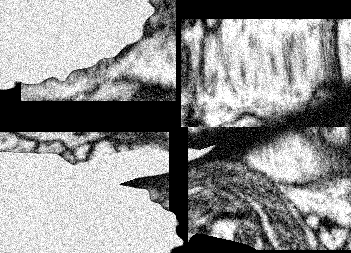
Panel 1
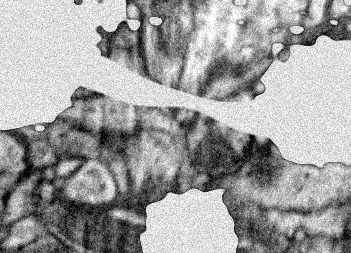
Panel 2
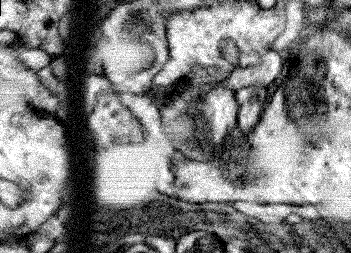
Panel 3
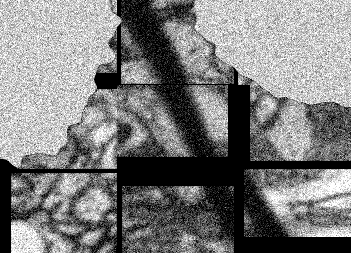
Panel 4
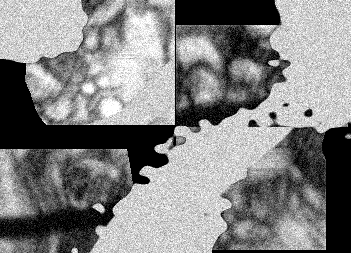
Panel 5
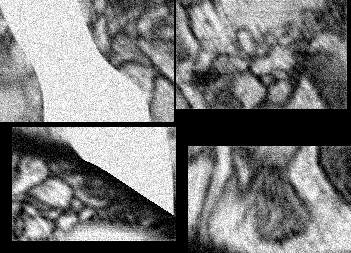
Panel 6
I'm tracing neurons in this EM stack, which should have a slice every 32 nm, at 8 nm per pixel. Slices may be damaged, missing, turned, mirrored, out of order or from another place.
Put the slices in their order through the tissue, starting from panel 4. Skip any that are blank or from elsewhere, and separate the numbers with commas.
4, 6, 3, 5, 2, 1

